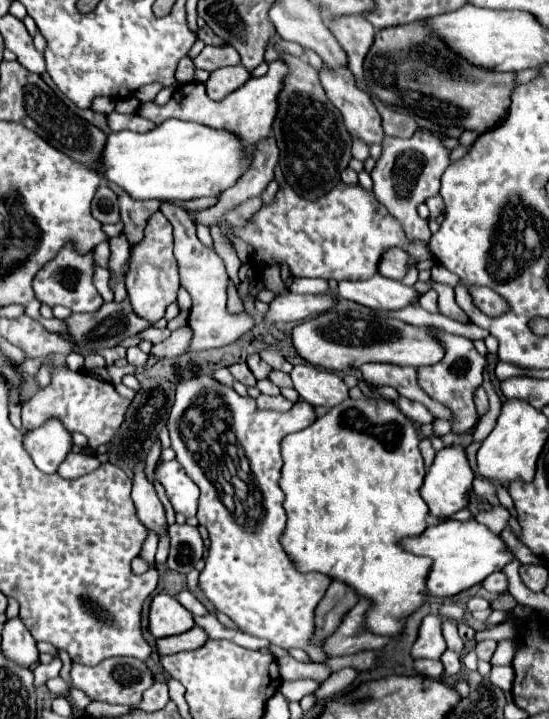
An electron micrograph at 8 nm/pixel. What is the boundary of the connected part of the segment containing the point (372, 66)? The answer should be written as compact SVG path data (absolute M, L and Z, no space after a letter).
M409 22L381 28L375 34L375 42L365 58L365 80L369 88L377 94L377 98L385 104L405 108L445 128L463 128L477 132L487 132L489 128L495 128L497 124L501 124L501 120L505 120L505 116L509 114L511 94L517 86L513 72L493 72L469 64L445 42L441 42L425 22Z

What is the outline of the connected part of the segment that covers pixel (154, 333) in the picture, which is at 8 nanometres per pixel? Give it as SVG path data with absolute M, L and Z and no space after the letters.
M150 327L137 334L137 336L150 341L153 344L166 340L170 335L171 331L167 327L162 329Z

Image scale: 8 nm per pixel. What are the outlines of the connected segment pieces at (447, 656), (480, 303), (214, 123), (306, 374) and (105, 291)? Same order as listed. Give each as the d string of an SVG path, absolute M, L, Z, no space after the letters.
M445 650L441 654L441 662L445 666L445 676L453 676L461 672L461 654L453 652L453 650Z
M472 286L469 290L474 304L489 316L499 316L509 309L506 301L489 287Z
M277 60L277 62L269 64L269 72L265 76L249 78L239 90L235 90L221 102L209 100L203 84L187 82L175 90L175 94L171 96L171 100L165 106L157 106L153 102L143 104L139 110L139 116L149 118L155 124L161 124L169 118L179 118L179 120L199 122L199 124L205 124L211 128L225 128L229 132L237 132L241 136L241 140L245 140L245 144L257 144L271 136L271 124L277 114L277 98L279 98L279 92L283 90L283 82L285 82L287 74L289 74L287 64Z
M311 364L295 366L291 372L291 378L299 396L313 406L333 408L341 404L345 396L349 396L345 382L337 374L329 370L313 368Z
M95 264L95 272L93 272L93 284L97 288L97 292L101 294L101 298L105 302L111 302L113 300L113 292L109 288L109 270L107 268L101 268Z

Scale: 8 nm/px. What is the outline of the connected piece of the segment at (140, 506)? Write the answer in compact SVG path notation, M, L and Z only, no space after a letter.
M143 462L135 468L133 478L133 502L137 508L137 516L143 522L145 528L155 532L159 536L159 550L157 550L157 564L163 564L167 560L169 552L169 534L167 534L167 520L161 500L157 498L157 492L151 482L147 482L143 474Z

